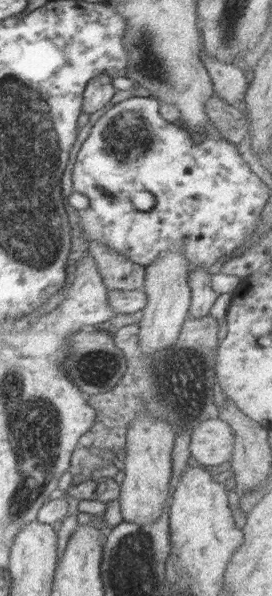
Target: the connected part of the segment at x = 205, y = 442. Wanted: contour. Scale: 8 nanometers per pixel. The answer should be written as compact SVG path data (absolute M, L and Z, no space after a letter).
M217 417L206 419L191 433L191 462L199 465L221 465L230 461L234 446L234 431Z

